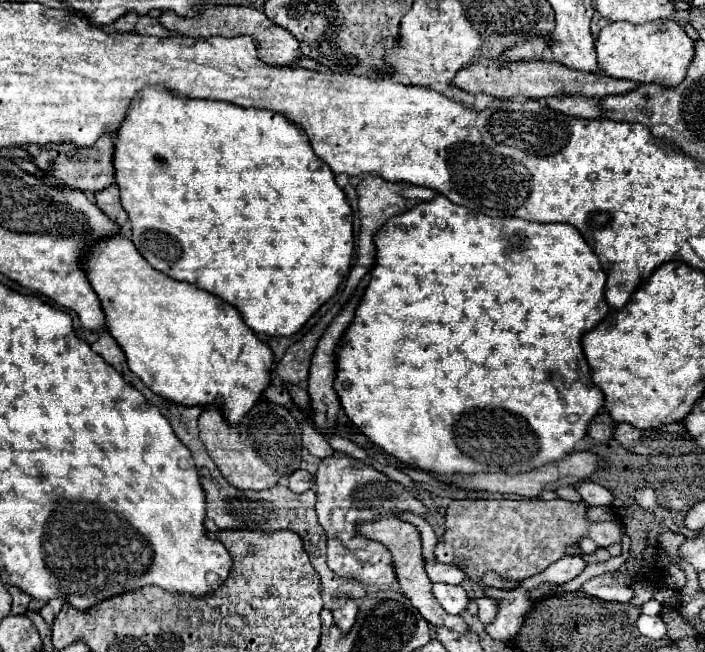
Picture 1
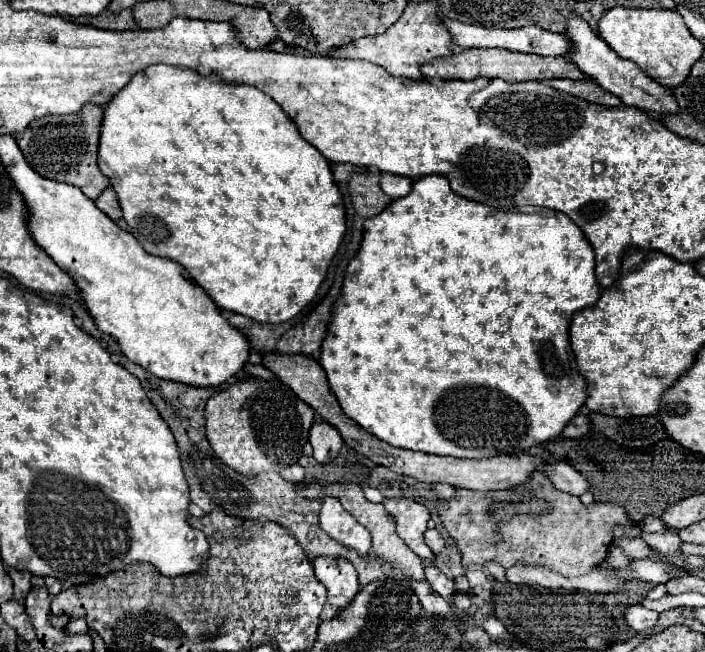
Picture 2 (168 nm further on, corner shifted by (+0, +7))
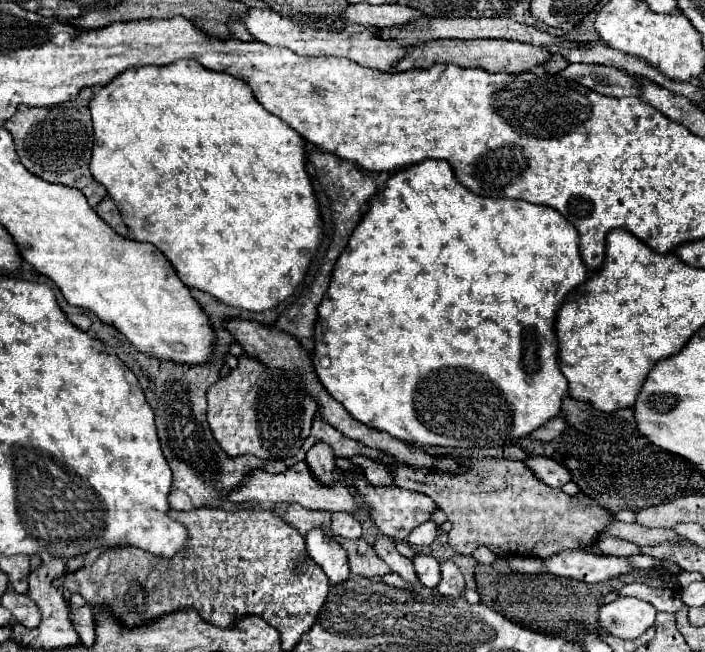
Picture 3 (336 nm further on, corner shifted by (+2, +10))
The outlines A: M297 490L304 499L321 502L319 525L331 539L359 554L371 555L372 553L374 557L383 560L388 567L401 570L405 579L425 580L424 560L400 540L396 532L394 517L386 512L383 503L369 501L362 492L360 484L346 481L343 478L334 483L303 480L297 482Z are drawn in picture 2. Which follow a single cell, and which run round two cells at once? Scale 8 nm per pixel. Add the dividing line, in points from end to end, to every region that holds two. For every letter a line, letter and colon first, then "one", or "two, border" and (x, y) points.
A: two, border (321, 502), (327, 496), (334, 496), (370, 534), (372, 552)

